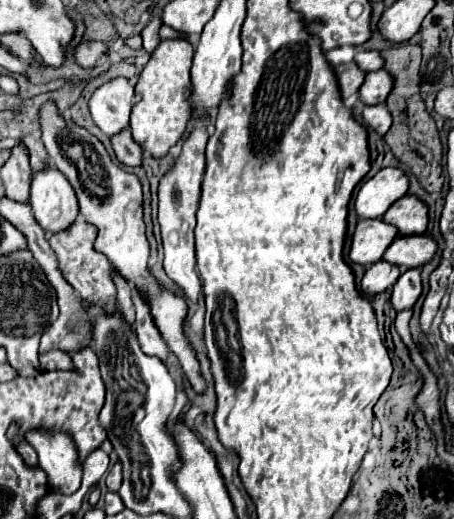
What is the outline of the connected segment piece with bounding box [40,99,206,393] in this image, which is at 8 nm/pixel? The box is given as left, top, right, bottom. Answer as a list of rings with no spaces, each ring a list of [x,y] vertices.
[[[48,99],[40,107],[40,131],[42,131],[42,143],[46,147],[48,159],[66,175],[70,185],[76,191],[80,213],[84,219],[98,227],[98,237],[94,247],[102,251],[112,267],[130,283],[134,283],[148,299],[150,311],[154,315],[154,321],[166,339],[170,351],[180,359],[180,365],[192,383],[194,391],[202,393],[206,389],[204,379],[200,377],[198,361],[194,357],[192,347],[188,345],[184,333],[182,333],[182,321],[186,317],[186,301],[180,295],[174,295],[170,291],[158,289],[156,279],[150,275],[148,269],[148,255],[150,245],[146,239],[146,225],[142,219],[142,185],[134,173],[126,173],[120,169],[104,149],[104,145],[98,141],[98,137],[90,135],[84,127],[72,123],[66,123],[66,119],[58,113],[58,107],[54,99]]]

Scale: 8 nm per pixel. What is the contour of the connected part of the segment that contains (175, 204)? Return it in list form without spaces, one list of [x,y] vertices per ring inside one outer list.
[[[194,119],[192,131],[184,137],[182,153],[170,173],[166,173],[160,181],[158,189],[158,221],[162,227],[162,245],[164,245],[164,271],[166,275],[182,289],[184,297],[190,301],[198,301],[202,293],[202,281],[196,271],[196,255],[194,255],[194,227],[196,227],[196,211],[202,193],[202,177],[206,171],[206,143],[208,143],[208,119]]]

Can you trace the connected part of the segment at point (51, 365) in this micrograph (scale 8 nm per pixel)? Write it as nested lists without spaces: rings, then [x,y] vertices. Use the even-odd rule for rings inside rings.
[[[48,351],[40,355],[40,367],[44,371],[54,371],[54,369],[70,369],[70,355],[64,351]]]

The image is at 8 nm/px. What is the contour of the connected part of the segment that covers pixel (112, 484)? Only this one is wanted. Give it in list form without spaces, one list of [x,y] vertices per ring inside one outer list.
[[[116,463],[114,467],[112,467],[112,471],[108,473],[108,477],[106,477],[106,485],[108,485],[108,489],[110,491],[118,491],[120,489],[120,483],[122,483],[122,473],[120,473],[120,463]]]

